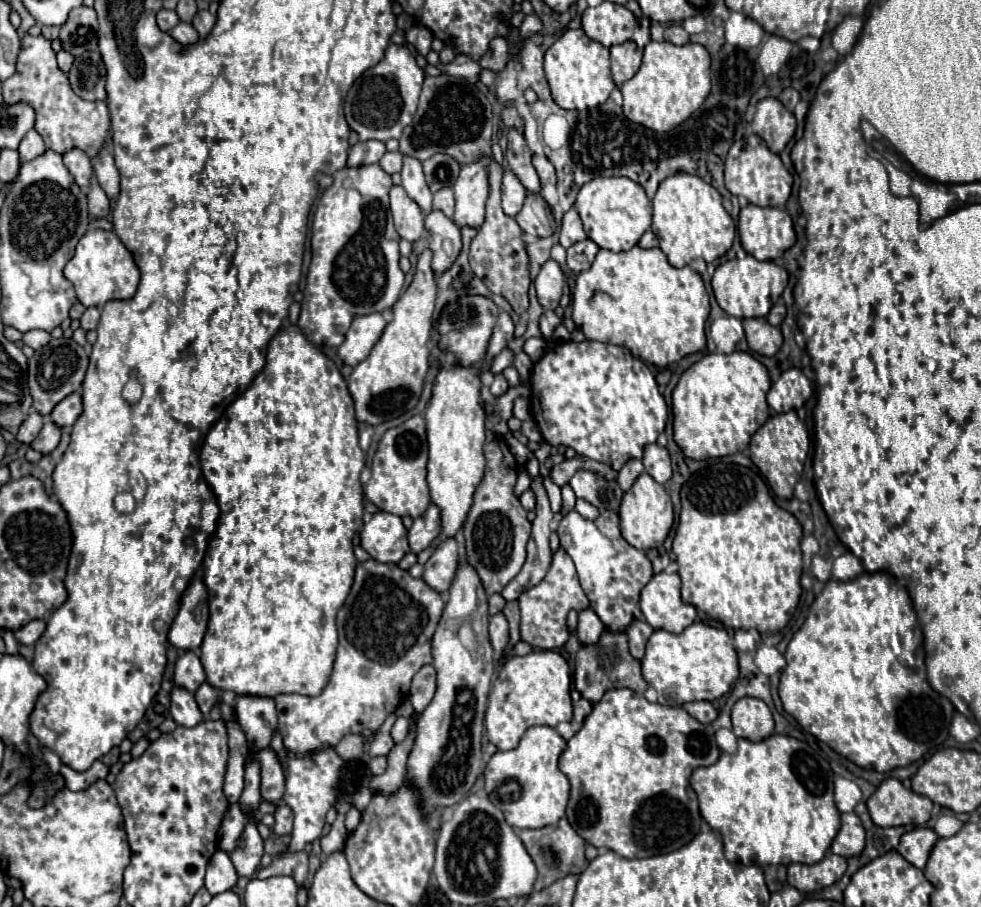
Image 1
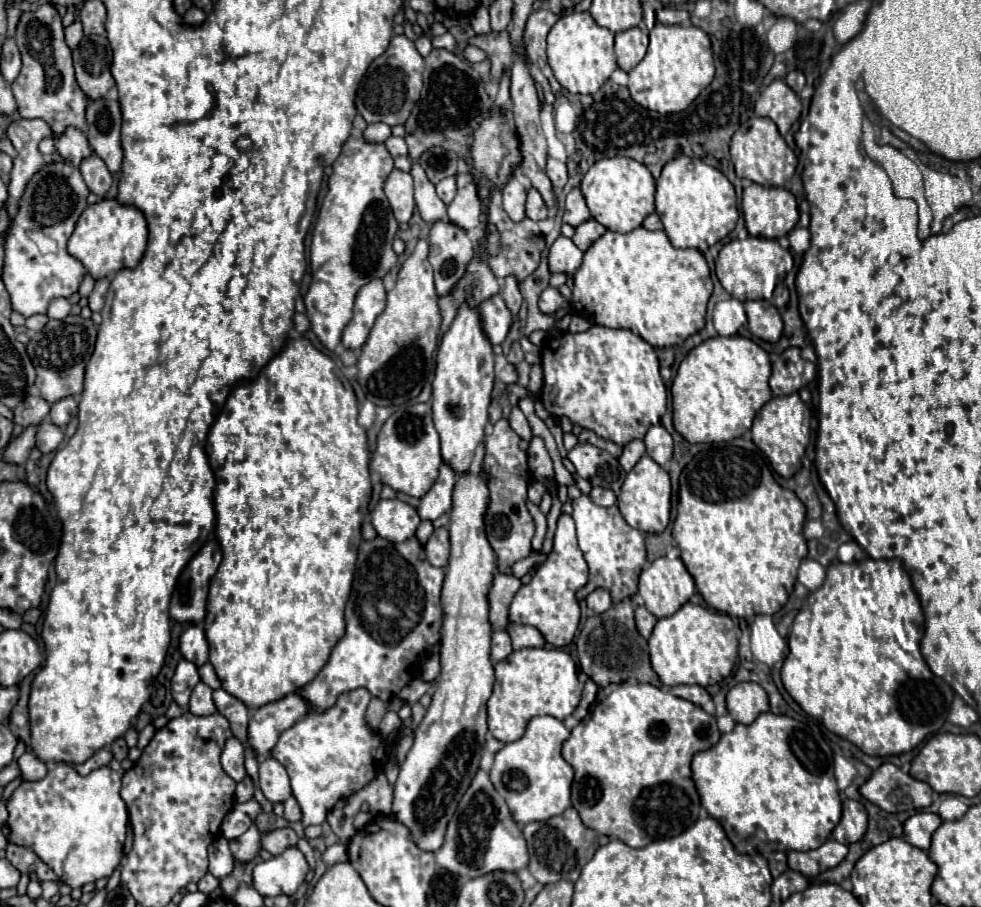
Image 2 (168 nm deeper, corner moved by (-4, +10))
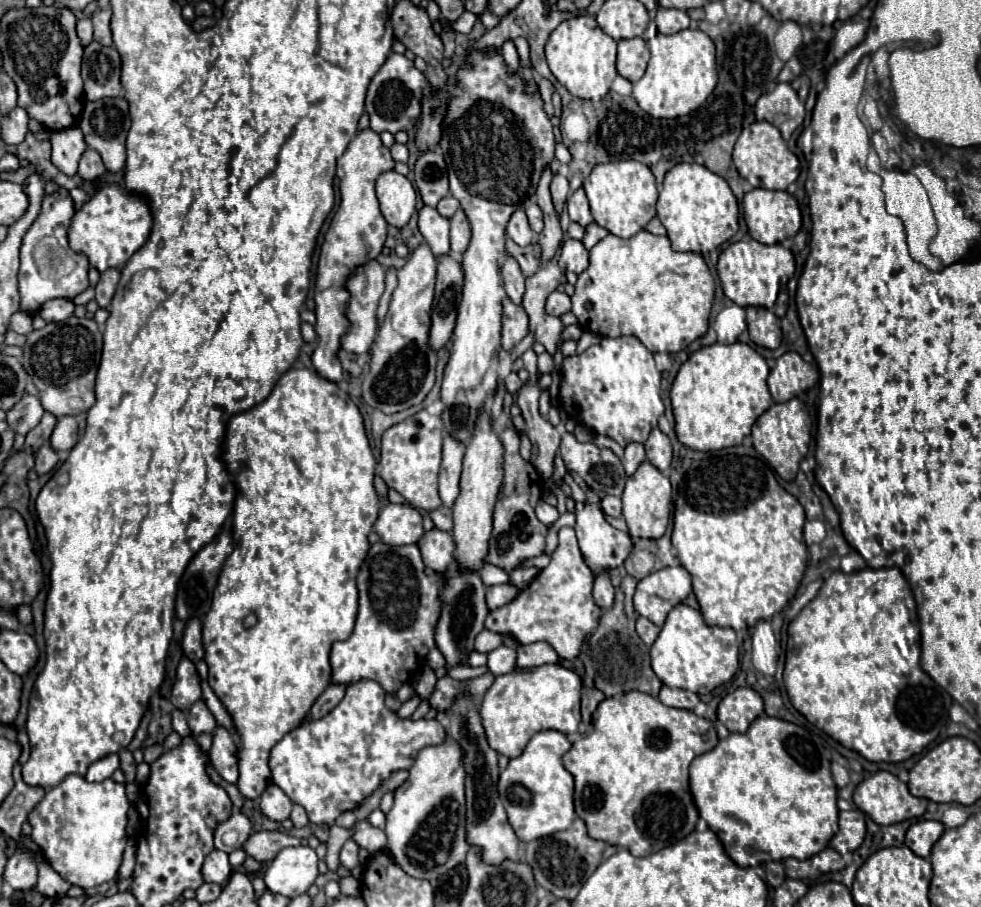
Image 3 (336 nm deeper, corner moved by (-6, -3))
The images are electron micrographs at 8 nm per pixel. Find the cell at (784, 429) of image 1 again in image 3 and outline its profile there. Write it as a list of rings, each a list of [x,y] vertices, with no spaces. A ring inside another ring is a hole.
[[[791,398],[789,402],[783,402],[783,404],[773,404],[755,422],[753,432],[751,432],[753,446],[761,456],[767,458],[767,462],[775,468],[775,472],[783,480],[793,480],[797,476],[799,462],[807,454],[812,440],[811,427],[814,422],[815,420],[799,398]]]

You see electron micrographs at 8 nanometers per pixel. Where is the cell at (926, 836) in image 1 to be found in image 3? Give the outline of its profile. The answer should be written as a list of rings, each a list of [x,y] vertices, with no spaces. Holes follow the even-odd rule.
[[[921,820],[915,822],[907,834],[905,834],[905,844],[921,858],[929,858],[933,844],[939,840],[939,836],[943,834],[945,826],[937,820]]]

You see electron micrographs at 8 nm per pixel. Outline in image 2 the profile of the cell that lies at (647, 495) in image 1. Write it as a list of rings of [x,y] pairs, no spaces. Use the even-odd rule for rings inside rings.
[[[643,455],[639,459],[639,463],[629,471],[629,475],[621,487],[621,495],[617,497],[617,505],[621,509],[621,515],[633,529],[637,529],[641,533],[663,533],[669,523],[669,509],[671,509],[669,473],[663,467],[655,465],[655,461],[651,461],[651,457]]]

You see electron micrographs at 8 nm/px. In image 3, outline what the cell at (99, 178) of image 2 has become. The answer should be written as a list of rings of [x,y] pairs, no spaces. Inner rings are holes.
[[[87,148],[85,154],[83,154],[81,160],[79,160],[79,176],[81,176],[83,180],[95,182],[103,172],[105,172],[105,166],[103,166],[103,162],[101,162],[101,156],[99,156],[95,150]]]

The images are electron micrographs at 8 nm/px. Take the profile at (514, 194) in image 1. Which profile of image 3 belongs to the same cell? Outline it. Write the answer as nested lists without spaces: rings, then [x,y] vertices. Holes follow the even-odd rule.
[[[521,208],[511,216],[511,220],[509,220],[509,224],[507,224],[507,236],[509,236],[513,242],[517,242],[519,246],[529,246],[529,244],[533,242],[535,234],[533,234],[533,230],[529,228],[527,216],[525,216],[525,212],[523,212]]]

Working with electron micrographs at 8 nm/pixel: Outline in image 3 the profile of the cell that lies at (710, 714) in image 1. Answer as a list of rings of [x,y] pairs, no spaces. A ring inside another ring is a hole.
[[[661,686],[659,690],[659,700],[665,706],[673,706],[673,708],[685,708],[685,710],[693,710],[699,702],[697,694],[689,692],[689,690],[681,690],[681,688],[669,688],[669,686]]]

